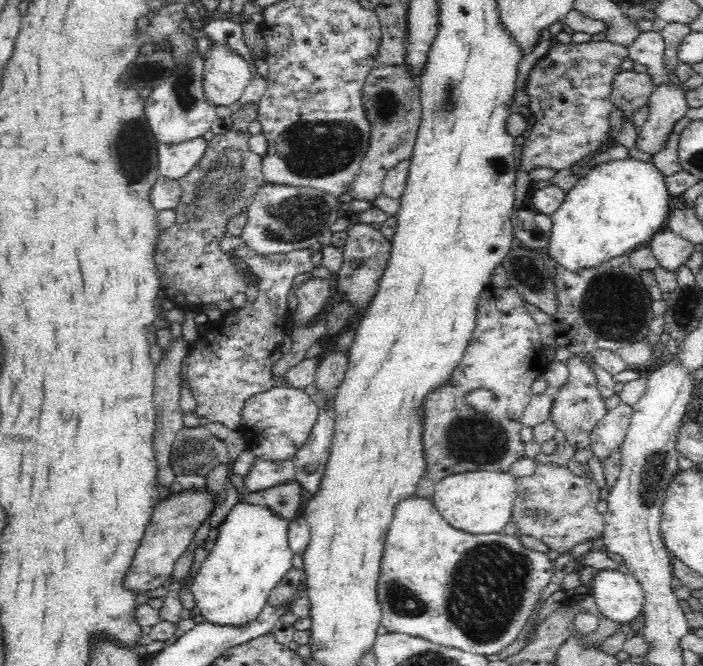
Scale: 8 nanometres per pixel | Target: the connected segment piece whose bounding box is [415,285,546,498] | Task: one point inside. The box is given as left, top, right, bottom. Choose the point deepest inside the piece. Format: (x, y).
(505, 355)

